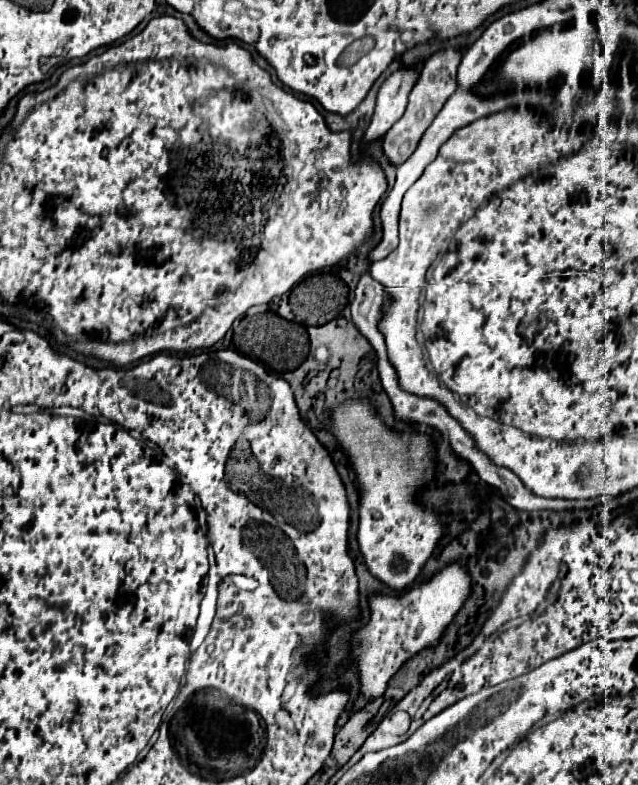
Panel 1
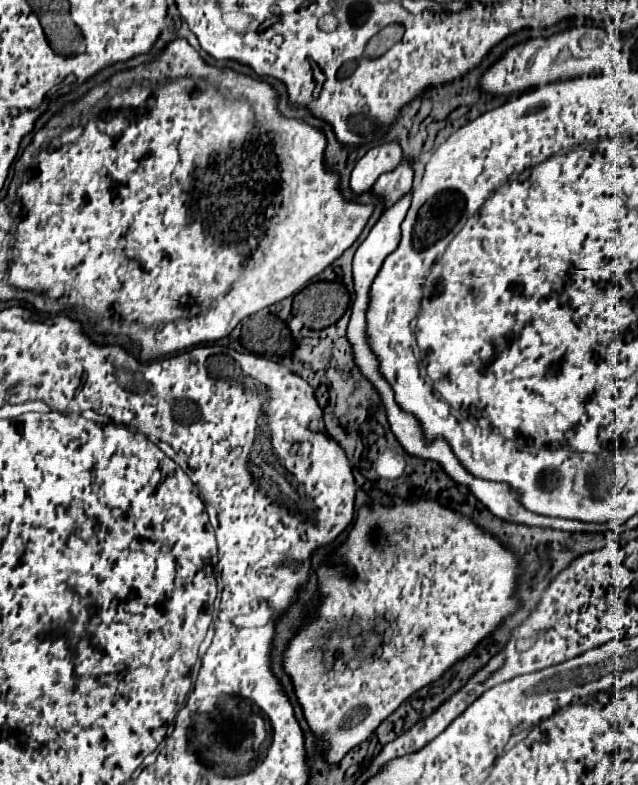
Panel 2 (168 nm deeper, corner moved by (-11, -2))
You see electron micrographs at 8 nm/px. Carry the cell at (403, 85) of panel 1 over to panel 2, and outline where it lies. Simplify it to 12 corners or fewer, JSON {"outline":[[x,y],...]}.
{"outline":[[398,141],[380,143],[356,163],[354,193],[368,191],[402,157]]}

